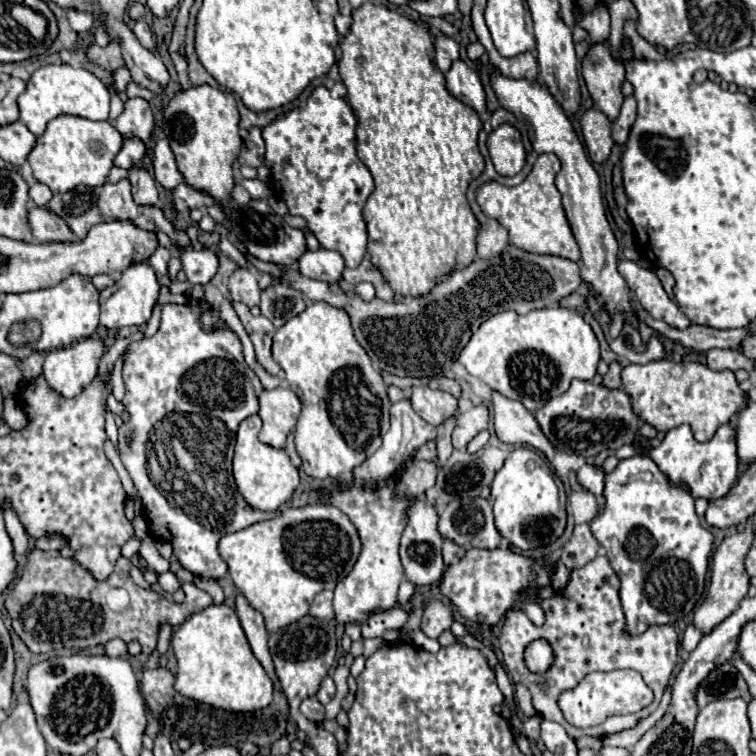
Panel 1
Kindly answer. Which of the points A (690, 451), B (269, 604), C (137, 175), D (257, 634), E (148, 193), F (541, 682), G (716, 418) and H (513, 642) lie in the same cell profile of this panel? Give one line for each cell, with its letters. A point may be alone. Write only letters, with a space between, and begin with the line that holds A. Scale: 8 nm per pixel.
A
B
C E
D
F H
G

